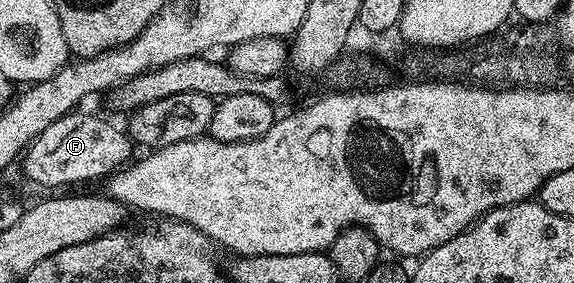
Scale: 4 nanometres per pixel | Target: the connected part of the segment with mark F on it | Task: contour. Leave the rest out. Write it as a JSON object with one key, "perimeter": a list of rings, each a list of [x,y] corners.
{"perimeter":[[[69,113],[63,115],[54,125],[42,129],[42,133],[34,140],[22,156],[24,163],[24,175],[32,183],[40,187],[60,187],[56,189],[68,189],[71,183],[88,183],[91,179],[103,180],[111,173],[118,171],[121,165],[127,164],[128,154],[134,150],[129,136],[123,130],[120,131],[112,123],[99,119],[96,115],[80,115],[81,113]]]}

